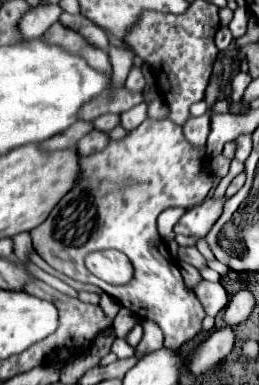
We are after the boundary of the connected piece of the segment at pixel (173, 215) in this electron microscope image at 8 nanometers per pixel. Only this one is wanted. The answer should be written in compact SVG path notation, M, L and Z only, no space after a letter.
M170 208L170 210L166 210L166 212L158 218L158 230L160 230L160 236L162 236L164 240L172 240L172 238L174 238L172 228L174 228L174 224L180 220L182 214L184 214L184 208Z

